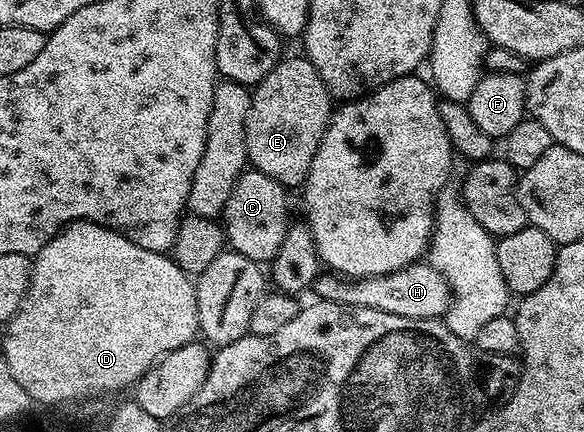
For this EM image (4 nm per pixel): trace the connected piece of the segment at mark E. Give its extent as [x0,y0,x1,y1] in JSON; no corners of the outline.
[246,57,334,189]

